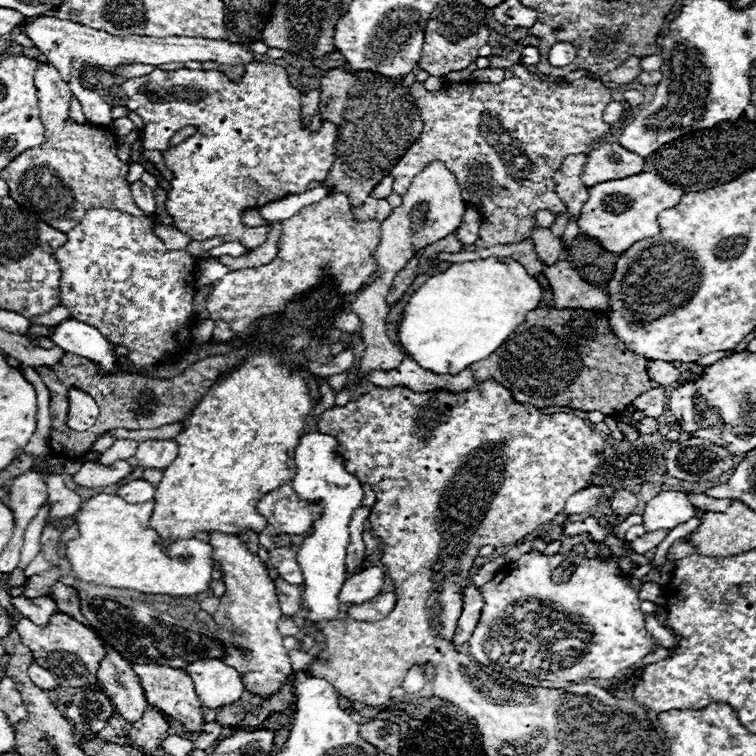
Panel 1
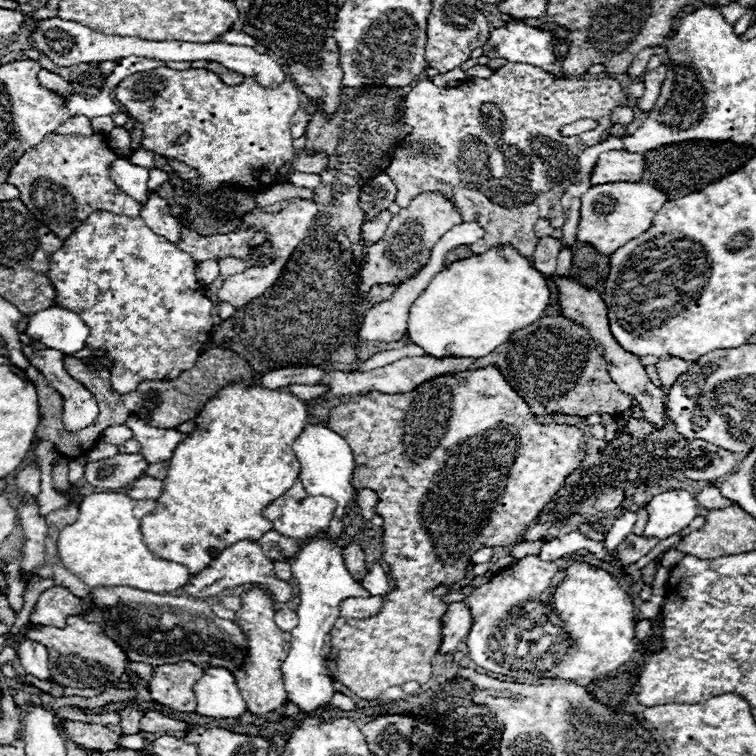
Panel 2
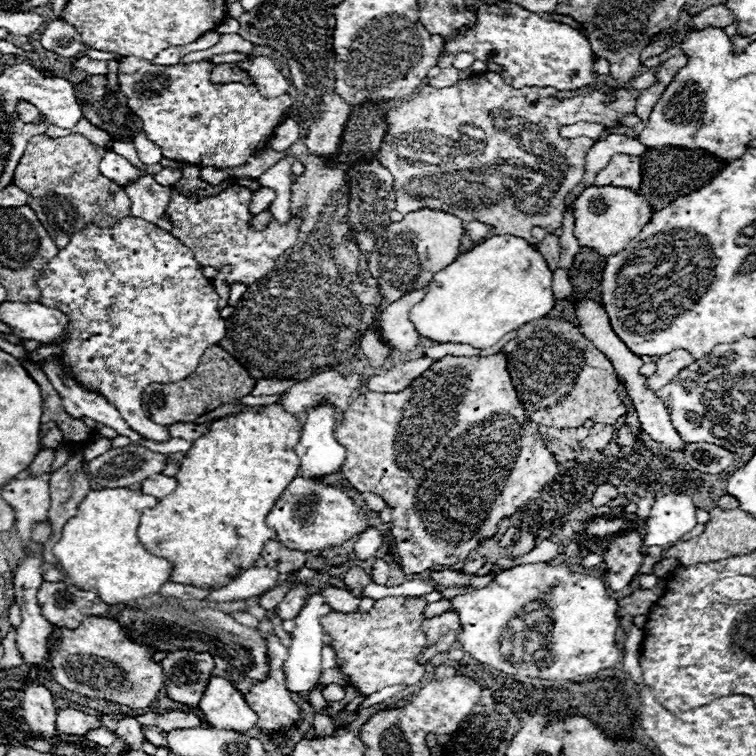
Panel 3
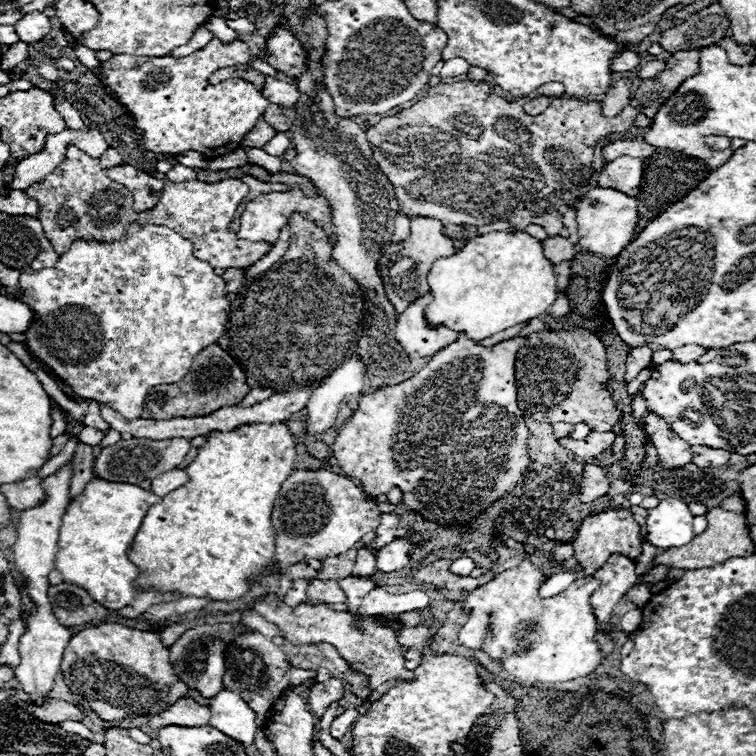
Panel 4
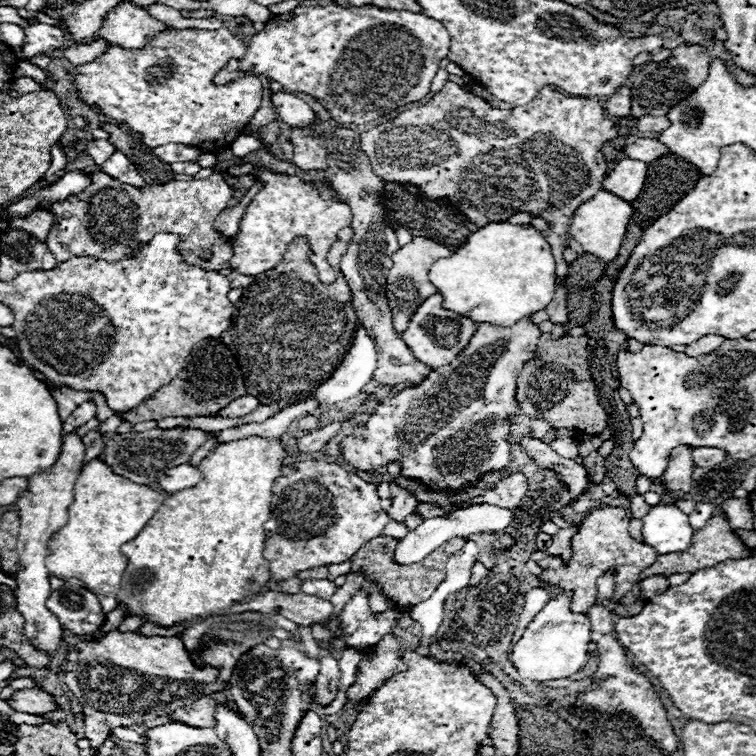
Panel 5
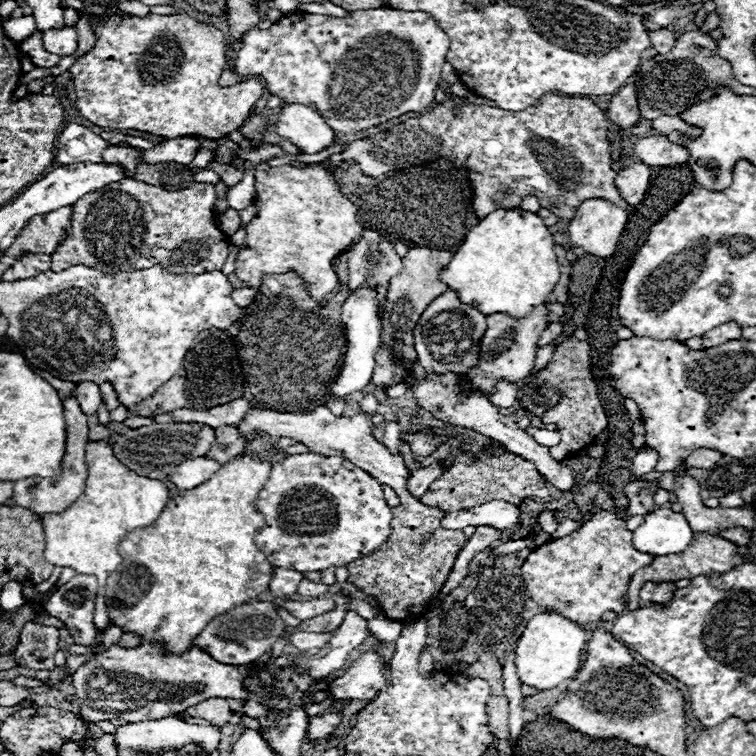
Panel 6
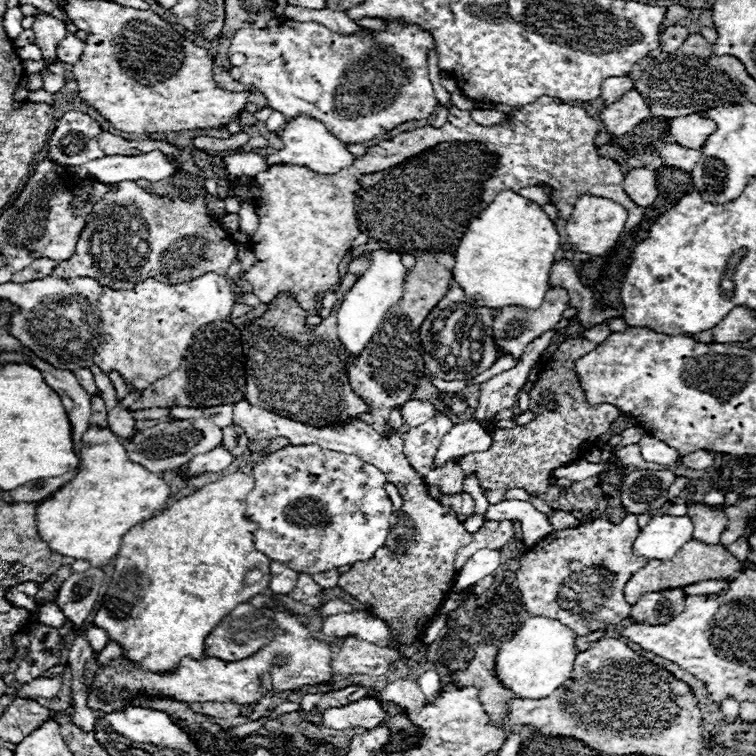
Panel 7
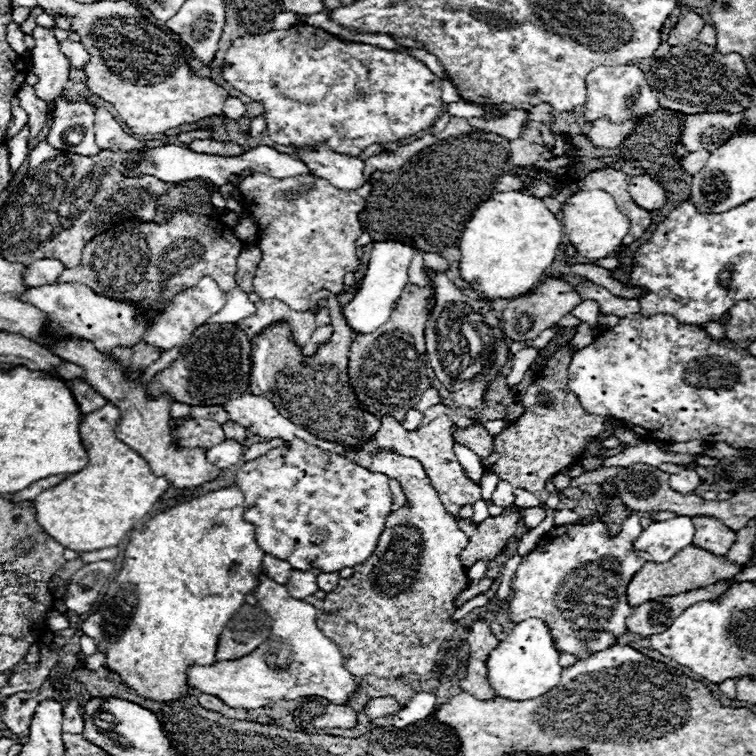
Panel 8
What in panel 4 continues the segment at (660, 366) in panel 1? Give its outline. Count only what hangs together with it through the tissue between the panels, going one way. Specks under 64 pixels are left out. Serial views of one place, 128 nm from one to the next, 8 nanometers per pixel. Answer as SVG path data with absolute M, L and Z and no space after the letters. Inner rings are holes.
M688 344L688 346L680 346L680 348L676 348L674 350L674 360L680 360L680 362L692 362L692 360L696 360L696 358L700 358L702 354L704 354L706 350L702 348L702 346L692 346L692 344ZM636 394L634 402L632 402L632 416L634 416L634 422L642 426L644 416L646 416L646 402L644 402L642 394Z

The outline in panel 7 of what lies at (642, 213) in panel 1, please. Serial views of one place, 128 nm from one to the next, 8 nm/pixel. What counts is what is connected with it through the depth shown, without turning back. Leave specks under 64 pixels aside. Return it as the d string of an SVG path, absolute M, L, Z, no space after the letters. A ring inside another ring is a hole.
M582 194L574 204L572 216L566 220L568 242L578 252L586 252L590 256L604 256L620 240L626 218L628 218L628 212L620 204L616 204L608 198L602 198L602 196Z

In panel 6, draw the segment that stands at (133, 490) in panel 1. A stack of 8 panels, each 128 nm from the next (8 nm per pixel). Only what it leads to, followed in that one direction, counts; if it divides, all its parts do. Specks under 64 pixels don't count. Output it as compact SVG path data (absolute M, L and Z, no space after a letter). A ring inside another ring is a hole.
M198 456L198 458L192 458L192 460L176 466L176 470L172 470L172 474L168 474L168 480L174 482L174 486L178 490L192 490L192 488L200 486L202 482L206 482L208 478L212 478L212 474L218 468L220 468L220 462L206 458L206 456Z

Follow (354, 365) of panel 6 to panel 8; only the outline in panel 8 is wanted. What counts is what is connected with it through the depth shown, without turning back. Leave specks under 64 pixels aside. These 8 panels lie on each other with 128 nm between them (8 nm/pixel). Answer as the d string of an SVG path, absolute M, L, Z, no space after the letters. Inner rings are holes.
M384 240L384 242L374 242L372 254L370 254L370 262L366 268L366 274L362 278L362 290L350 300L350 304L344 308L344 318L348 322L348 326L358 334L358 332L372 332L378 326L382 326L390 312L392 312L392 304L394 300L400 296L402 288L406 286L408 280L408 266L412 256L416 254L416 248L398 242L398 240Z

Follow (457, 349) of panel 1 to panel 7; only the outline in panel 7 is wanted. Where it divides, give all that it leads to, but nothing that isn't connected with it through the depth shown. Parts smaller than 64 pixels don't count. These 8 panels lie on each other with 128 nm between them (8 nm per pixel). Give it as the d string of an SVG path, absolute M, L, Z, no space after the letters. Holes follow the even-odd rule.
M512 190L500 192L476 218L470 220L456 248L454 282L480 306L504 308L510 304L536 310L550 284L550 270L560 248L560 234L548 214Z

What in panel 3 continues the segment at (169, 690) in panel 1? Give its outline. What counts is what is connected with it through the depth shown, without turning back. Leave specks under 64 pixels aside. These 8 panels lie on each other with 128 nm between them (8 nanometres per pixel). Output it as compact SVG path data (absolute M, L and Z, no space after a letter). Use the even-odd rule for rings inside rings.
M176 650L162 660L164 688L176 702L198 706L214 670L214 658L208 652Z

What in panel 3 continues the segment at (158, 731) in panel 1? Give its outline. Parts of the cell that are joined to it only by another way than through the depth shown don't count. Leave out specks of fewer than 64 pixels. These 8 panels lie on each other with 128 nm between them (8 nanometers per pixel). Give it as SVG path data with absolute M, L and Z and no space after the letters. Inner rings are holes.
M172 710L172 712L166 712L166 714L150 712L150 714L138 716L136 720L142 726L156 726L162 732L168 732L168 730L174 730L174 728L194 728L194 726L202 724L202 720L194 712L182 712L182 710Z

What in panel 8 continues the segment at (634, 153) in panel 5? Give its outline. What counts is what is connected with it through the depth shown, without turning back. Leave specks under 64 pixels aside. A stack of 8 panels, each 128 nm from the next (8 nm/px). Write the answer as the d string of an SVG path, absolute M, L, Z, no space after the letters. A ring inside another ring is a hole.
M702 148L702 150L690 152L688 156L684 156L684 158L680 160L680 164L682 164L682 168L684 168L690 176L694 176L694 174L698 174L698 170L704 168L704 164L706 164L708 158L710 158L710 152Z

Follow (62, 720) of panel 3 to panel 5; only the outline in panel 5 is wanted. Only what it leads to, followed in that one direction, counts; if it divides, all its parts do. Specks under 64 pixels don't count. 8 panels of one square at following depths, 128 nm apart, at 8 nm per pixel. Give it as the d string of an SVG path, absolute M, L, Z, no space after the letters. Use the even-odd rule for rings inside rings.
M40 688L16 690L8 698L8 704L18 712L28 712L28 714L48 714L58 706L54 698Z

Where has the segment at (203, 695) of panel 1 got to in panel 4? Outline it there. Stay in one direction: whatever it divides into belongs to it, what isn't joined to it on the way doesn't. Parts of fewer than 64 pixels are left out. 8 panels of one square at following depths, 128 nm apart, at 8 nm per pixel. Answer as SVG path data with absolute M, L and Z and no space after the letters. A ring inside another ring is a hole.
M222 690L210 700L208 706L212 710L208 722L210 726L244 746L252 746L256 732L256 714L236 692Z

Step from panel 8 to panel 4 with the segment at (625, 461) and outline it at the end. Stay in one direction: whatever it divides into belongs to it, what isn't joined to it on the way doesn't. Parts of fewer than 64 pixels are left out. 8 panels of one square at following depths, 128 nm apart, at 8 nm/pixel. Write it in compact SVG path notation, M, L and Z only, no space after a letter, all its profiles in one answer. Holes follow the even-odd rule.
M692 446L692 462L698 468L716 468L724 466L730 460L728 450L712 450L708 446Z

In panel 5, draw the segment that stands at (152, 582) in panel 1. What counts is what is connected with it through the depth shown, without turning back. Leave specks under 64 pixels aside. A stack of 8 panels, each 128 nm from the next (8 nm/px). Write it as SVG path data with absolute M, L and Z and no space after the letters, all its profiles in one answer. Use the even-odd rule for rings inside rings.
M100 458L86 462L76 480L74 502L68 508L68 522L52 536L52 542L48 542L50 554L46 558L46 568L52 576L80 578L98 596L104 612L114 610L118 606L116 594L120 578L128 564L120 546L140 534L162 502L162 492L114 474Z

